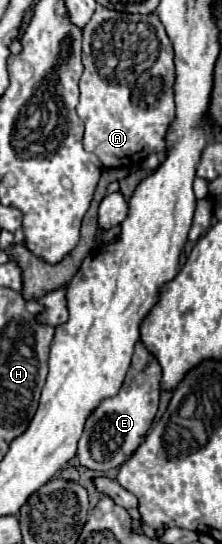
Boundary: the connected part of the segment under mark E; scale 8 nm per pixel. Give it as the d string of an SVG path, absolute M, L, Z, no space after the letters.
M137 343L131 369L127 371L121 391L115 397L101 401L101 405L89 415L85 423L85 431L83 437L79 439L79 451L77 451L81 465L93 471L109 471L123 465L137 451L137 447L145 441L145 435L157 413L161 395L159 375L161 367L151 359L147 349L141 343Z

